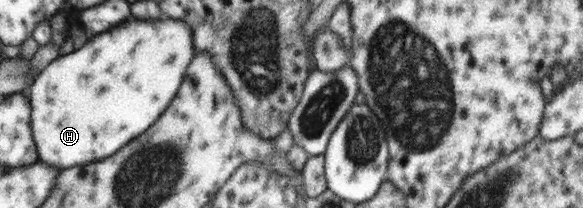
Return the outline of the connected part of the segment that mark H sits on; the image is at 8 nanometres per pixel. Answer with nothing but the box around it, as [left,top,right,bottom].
[28,17,195,171]

